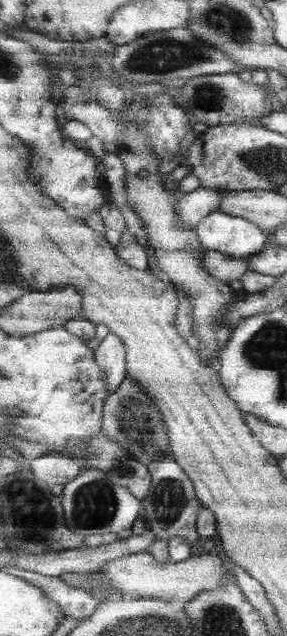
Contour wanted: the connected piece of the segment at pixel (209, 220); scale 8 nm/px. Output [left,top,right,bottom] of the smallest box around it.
[195,210,271,258]

